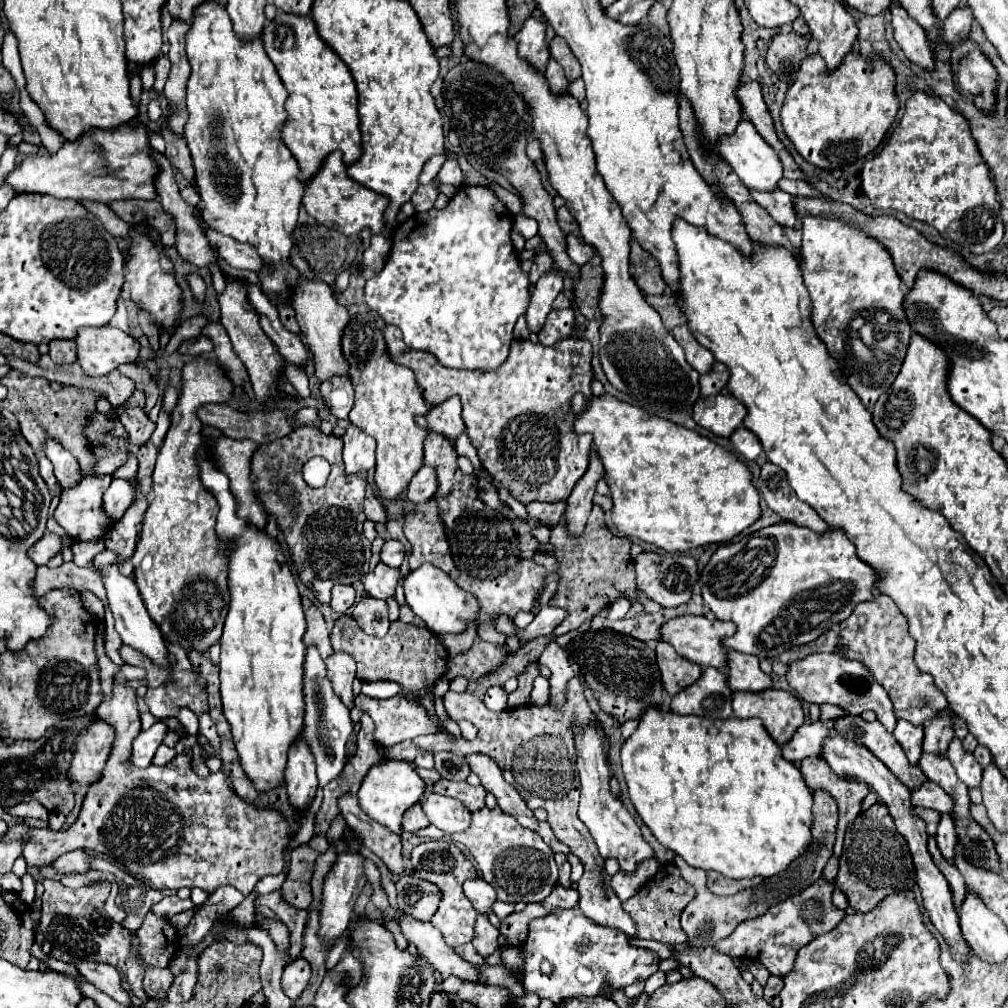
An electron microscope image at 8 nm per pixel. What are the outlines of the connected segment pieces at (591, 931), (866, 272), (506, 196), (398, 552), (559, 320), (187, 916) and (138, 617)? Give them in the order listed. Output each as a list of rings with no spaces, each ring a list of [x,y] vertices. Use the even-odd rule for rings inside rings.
[[[578,907],[554,909],[542,919],[532,919],[524,947],[528,955],[522,985],[528,991],[538,993],[540,999],[552,1001],[600,995],[604,983],[610,983],[612,987],[626,987],[638,979],[648,979],[658,969],[660,961],[654,951],[632,947],[626,933],[586,919]],[[544,959],[554,967],[552,975],[538,975],[538,967]]]
[[[804,217],[802,219],[802,249],[800,249],[800,273],[812,299],[812,327],[816,335],[828,347],[828,353],[840,363],[846,375],[846,383],[860,397],[864,407],[872,407],[878,397],[894,383],[912,337],[912,329],[902,311],[902,297],[906,287],[896,275],[894,263],[878,241],[870,239],[858,227],[850,227],[836,219]]]
[[[490,181],[490,185],[492,185],[492,189],[496,191],[496,195],[502,199],[502,203],[504,203],[514,215],[520,215],[520,213],[522,213],[522,195],[512,193],[512,191],[508,191],[508,189],[504,189],[502,185],[492,183],[492,181]]]
[[[386,541],[384,547],[382,547],[382,563],[386,563],[388,567],[400,567],[402,561],[404,561],[404,545],[400,541]]]
[[[562,309],[562,311],[552,311],[538,333],[542,345],[554,345],[562,339],[568,339],[574,331],[574,309]]]
[[[190,909],[190,911],[182,911],[182,913],[174,915],[174,917],[170,919],[170,923],[180,931],[180,929],[184,929],[184,927],[192,921],[192,917],[194,917],[194,911],[192,911],[192,909]]]
[[[106,565],[106,567],[100,569],[100,573],[102,573],[102,579],[104,579],[104,587],[106,587],[106,597],[108,597],[108,603],[110,603],[110,611],[112,611],[114,621],[116,621],[116,631],[122,637],[122,641],[126,645],[138,649],[140,653],[144,653],[160,669],[172,671],[170,669],[170,659],[168,659],[170,653],[166,649],[166,641],[164,641],[162,633],[158,631],[158,625],[150,619],[150,615],[146,611],[146,605],[140,599],[140,593],[138,593],[138,587],[136,587],[134,579],[120,575],[120,571],[118,571],[116,565]]]

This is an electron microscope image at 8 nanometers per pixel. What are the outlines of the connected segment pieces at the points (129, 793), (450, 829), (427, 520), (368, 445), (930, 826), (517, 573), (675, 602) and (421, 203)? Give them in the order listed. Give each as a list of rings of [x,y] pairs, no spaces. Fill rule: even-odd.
[[[116,685],[114,695],[110,699],[104,699],[96,713],[110,727],[114,727],[116,739],[102,779],[90,785],[76,823],[72,823],[64,831],[52,831],[46,827],[36,829],[20,823],[8,829],[4,835],[4,839],[26,839],[22,857],[28,861],[28,865],[46,867],[66,851],[86,849],[94,853],[100,851],[102,855],[116,859],[116,863],[126,867],[130,875],[156,889],[176,891],[180,887],[200,887],[202,891],[212,893],[220,885],[234,885],[244,895],[254,889],[260,877],[278,875],[282,871],[284,859],[280,859],[280,851],[294,839],[294,835],[290,833],[288,819],[280,811],[272,807],[258,809],[256,805],[248,805],[246,799],[230,789],[230,779],[222,769],[218,773],[210,773],[208,777],[200,777],[192,767],[192,749],[188,749],[186,753],[178,753],[166,767],[134,767],[130,761],[132,743],[140,733],[140,713],[136,707],[134,689]]]
[[[432,793],[422,801],[422,807],[430,823],[442,829],[444,833],[458,833],[470,827],[472,813],[466,811],[466,805],[458,803],[458,799],[450,799],[446,795]]]
[[[434,499],[422,505],[406,503],[406,525],[404,535],[412,543],[410,569],[420,567],[422,563],[432,563],[444,573],[454,571],[450,557],[450,547],[444,535],[442,521],[438,519],[438,505]]]
[[[350,425],[346,429],[344,439],[344,471],[346,475],[354,475],[358,471],[370,471],[374,467],[374,447],[376,441],[364,435],[358,427]]]
[[[916,807],[914,813],[918,813],[918,817],[926,823],[926,833],[934,835],[936,833],[936,823],[940,819],[940,813],[934,811],[934,809],[922,809],[922,807]]]
[[[530,559],[520,561],[520,565],[512,567],[510,571],[506,571],[506,575],[500,575],[500,577],[496,577],[496,579],[474,579],[474,577],[470,577],[470,575],[466,575],[466,573],[460,573],[460,577],[458,577],[456,583],[458,583],[462,589],[470,591],[470,593],[480,601],[480,605],[482,605],[482,617],[480,617],[480,619],[482,619],[482,625],[478,627],[480,639],[484,639],[484,641],[488,641],[488,643],[494,643],[494,645],[502,645],[502,643],[506,641],[506,637],[500,635],[500,633],[492,627],[490,617],[500,615],[500,613],[506,613],[508,617],[514,617],[518,611],[532,611],[536,591],[544,587],[544,577],[546,577],[544,573],[546,573],[546,569],[540,567],[540,565],[536,565],[536,563],[530,561]]]
[[[640,553],[634,559],[636,565],[636,583],[638,589],[650,597],[652,601],[660,603],[662,607],[678,607],[690,601],[692,585],[698,581],[698,565],[696,559],[688,553]]]
[[[428,183],[428,185],[420,185],[420,187],[416,189],[416,193],[412,195],[412,203],[414,203],[416,211],[422,213],[422,211],[430,211],[430,209],[434,207],[436,197],[438,197],[436,187],[434,187],[432,183]]]

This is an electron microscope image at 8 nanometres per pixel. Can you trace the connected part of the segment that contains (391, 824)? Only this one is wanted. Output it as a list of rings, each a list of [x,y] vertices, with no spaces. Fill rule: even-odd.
[[[390,759],[388,763],[374,765],[368,771],[368,775],[364,777],[364,781],[358,789],[358,803],[360,803],[362,811],[366,815],[370,815],[370,819],[380,823],[382,827],[388,827],[394,833],[400,833],[404,811],[410,805],[414,805],[416,801],[420,801],[422,791],[424,791],[424,781],[418,777],[418,773],[412,769],[412,765],[406,761]]]

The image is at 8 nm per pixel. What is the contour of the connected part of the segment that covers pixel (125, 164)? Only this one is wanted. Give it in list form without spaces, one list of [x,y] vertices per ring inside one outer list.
[[[120,125],[106,131],[88,131],[78,141],[66,141],[54,155],[28,155],[4,181],[18,193],[46,193],[56,199],[100,201],[108,205],[120,199],[154,199],[156,171],[158,167],[150,159],[146,127]]]

